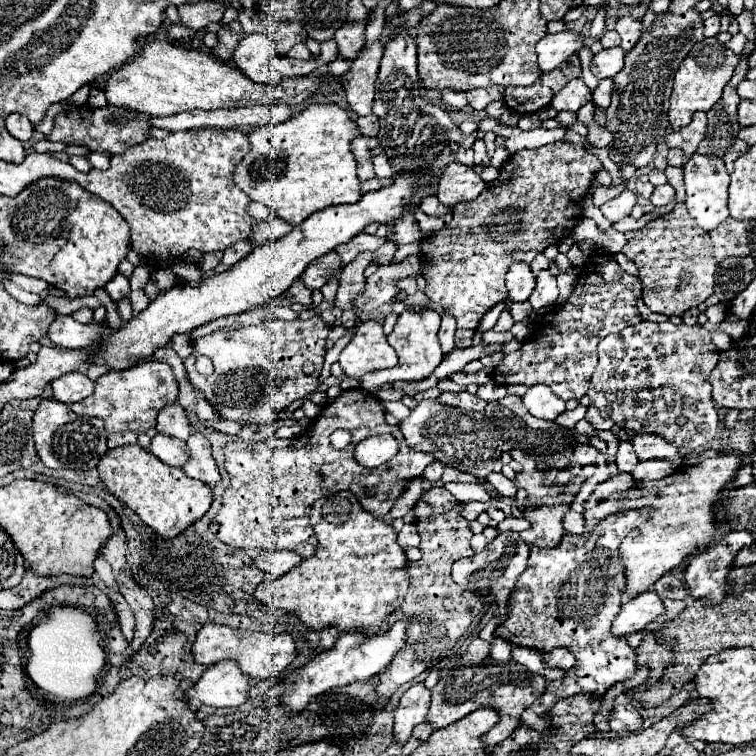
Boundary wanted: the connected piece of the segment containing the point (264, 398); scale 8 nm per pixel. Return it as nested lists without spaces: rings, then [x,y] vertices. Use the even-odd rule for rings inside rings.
[[[314,315],[308,321],[280,321],[268,317],[258,325],[242,327],[238,331],[216,331],[192,343],[194,351],[184,361],[186,373],[190,383],[204,393],[224,419],[250,421],[254,425],[270,423],[292,401],[304,399],[318,389],[328,333],[330,327],[320,315]],[[198,355],[208,355],[212,359],[214,373],[200,375],[196,371],[194,361]]]

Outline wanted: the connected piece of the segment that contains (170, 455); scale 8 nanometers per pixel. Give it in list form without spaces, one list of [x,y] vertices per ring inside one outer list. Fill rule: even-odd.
[[[154,435],[152,443],[150,443],[150,453],[154,453],[160,461],[164,461],[166,465],[172,467],[182,467],[188,461],[188,453],[186,453],[186,443],[182,439],[170,437],[170,435]]]

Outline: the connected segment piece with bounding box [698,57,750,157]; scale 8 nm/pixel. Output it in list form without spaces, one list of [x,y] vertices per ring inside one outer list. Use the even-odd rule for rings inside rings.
[[[740,57],[740,63],[734,69],[734,77],[724,87],[720,101],[708,111],[708,133],[698,147],[700,153],[724,157],[724,153],[734,145],[736,133],[740,129],[736,121],[736,109],[740,103],[736,87],[740,81],[746,79],[748,69],[748,57]]]

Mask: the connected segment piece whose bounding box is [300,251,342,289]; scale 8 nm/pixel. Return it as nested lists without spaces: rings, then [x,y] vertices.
[[[328,253],[326,257],[320,257],[318,261],[314,261],[314,265],[310,265],[310,269],[306,269],[306,273],[302,273],[302,281],[306,287],[310,289],[322,289],[328,281],[338,279],[342,273],[342,265],[340,265],[340,255]]]

